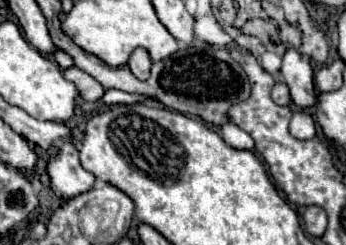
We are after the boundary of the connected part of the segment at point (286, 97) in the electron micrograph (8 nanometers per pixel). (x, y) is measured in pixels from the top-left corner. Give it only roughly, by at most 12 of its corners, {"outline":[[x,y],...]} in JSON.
{"outline":[[276,83],[272,99],[276,105],[290,105],[290,93],[284,83]]}

